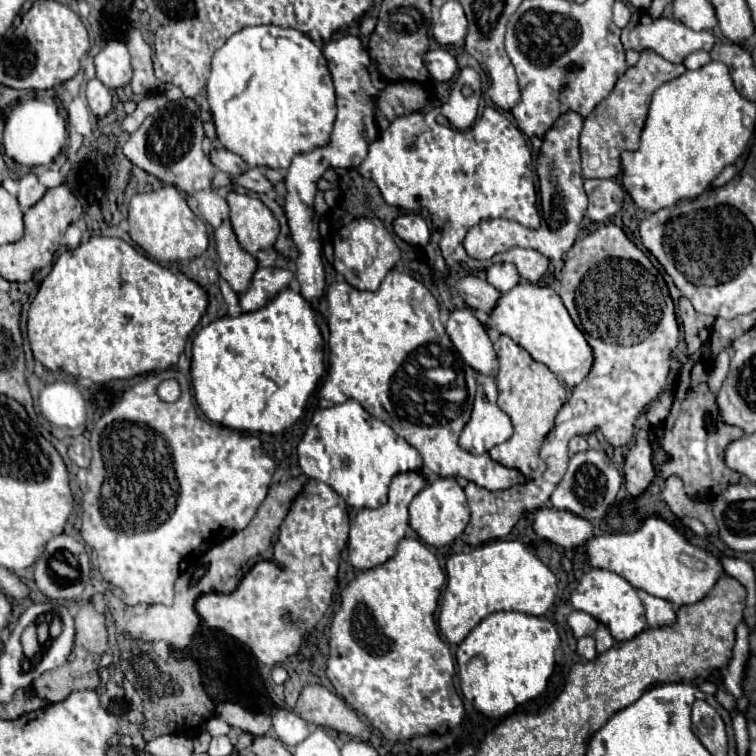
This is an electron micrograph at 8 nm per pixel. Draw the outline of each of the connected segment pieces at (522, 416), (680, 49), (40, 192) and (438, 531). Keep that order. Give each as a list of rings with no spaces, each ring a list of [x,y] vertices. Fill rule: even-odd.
[[[500,336],[494,342],[494,350],[496,350],[498,362],[500,362],[498,376],[496,376],[498,406],[502,412],[506,412],[510,416],[510,420],[514,424],[514,434],[504,444],[494,446],[490,450],[490,458],[506,468],[516,468],[528,480],[532,480],[532,478],[538,478],[546,470],[546,464],[538,456],[538,450],[540,450],[546,434],[554,426],[554,418],[566,400],[566,390],[546,366],[536,362],[510,336]]]
[[[634,12],[630,24],[626,28],[622,28],[622,44],[626,50],[636,50],[636,52],[654,50],[664,60],[680,64],[692,52],[698,52],[698,50],[710,52],[714,46],[714,36],[712,36],[712,32],[706,32],[706,30],[694,32],[688,26],[684,26],[682,22],[676,22],[676,20],[670,20],[664,16],[654,20],[654,18],[650,18],[648,12]]]
[[[26,174],[20,178],[20,190],[18,190],[18,202],[22,206],[22,210],[34,206],[42,196],[44,196],[46,188],[38,182],[38,178],[34,174]]]
[[[438,478],[430,482],[422,492],[418,492],[410,504],[410,528],[430,546],[446,546],[454,542],[470,522],[470,508],[464,490],[458,486],[456,478]]]

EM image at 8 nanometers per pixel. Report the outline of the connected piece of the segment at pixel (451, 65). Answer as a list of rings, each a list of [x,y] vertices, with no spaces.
[[[438,48],[438,50],[426,52],[424,64],[426,64],[428,72],[432,74],[432,78],[436,82],[448,82],[456,74],[456,70],[458,70],[456,58],[446,48]]]

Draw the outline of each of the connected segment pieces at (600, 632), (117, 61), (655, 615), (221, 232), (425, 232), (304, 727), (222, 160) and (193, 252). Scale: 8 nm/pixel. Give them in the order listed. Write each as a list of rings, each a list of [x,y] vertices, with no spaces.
[[[598,626],[598,630],[594,632],[594,640],[596,640],[596,652],[598,654],[602,654],[602,652],[606,652],[612,644],[614,644],[614,640],[612,640],[612,634],[606,630],[606,626]]]
[[[112,40],[108,42],[100,54],[94,58],[98,80],[106,88],[124,88],[132,80],[132,66],[130,54],[124,42]]]
[[[638,590],[640,600],[646,606],[646,618],[648,618],[648,626],[650,628],[662,628],[662,626],[674,626],[676,622],[676,608],[664,600],[664,598],[656,598],[644,590]]]
[[[224,220],[214,230],[214,240],[216,240],[218,256],[220,256],[220,266],[218,266],[220,276],[232,286],[234,292],[238,294],[246,292],[252,280],[252,274],[258,268],[256,258],[240,248],[236,234],[232,232],[232,226],[228,220]]]
[[[404,214],[394,220],[394,230],[404,242],[412,246],[426,246],[430,242],[430,228],[422,216]]]
[[[288,710],[276,712],[272,716],[272,720],[274,720],[274,732],[290,748],[294,748],[298,742],[302,742],[302,738],[306,738],[306,734],[310,734],[310,726]]]
[[[214,148],[210,152],[210,162],[222,170],[222,172],[228,172],[230,176],[238,176],[242,174],[244,170],[248,170],[248,166],[242,162],[242,158],[238,158],[236,154],[224,150],[224,148]]]
[[[174,186],[136,194],[128,206],[128,222],[130,238],[160,264],[190,260],[204,254],[208,248],[206,226],[194,216],[194,212],[186,204],[186,198]]]

